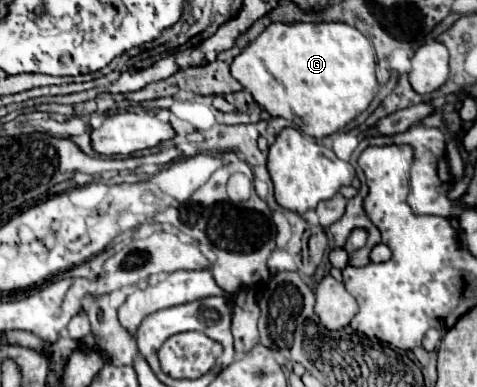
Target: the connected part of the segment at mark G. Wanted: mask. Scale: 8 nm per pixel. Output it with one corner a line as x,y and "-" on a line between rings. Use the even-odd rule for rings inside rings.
340,21
270,23
252,43
248,43
240,51
240,55
234,57
234,61
230,63
230,73
272,117
284,117
296,123
298,131
314,139
322,139
346,127
370,105
378,87
376,53
372,43
356,27
350,27

